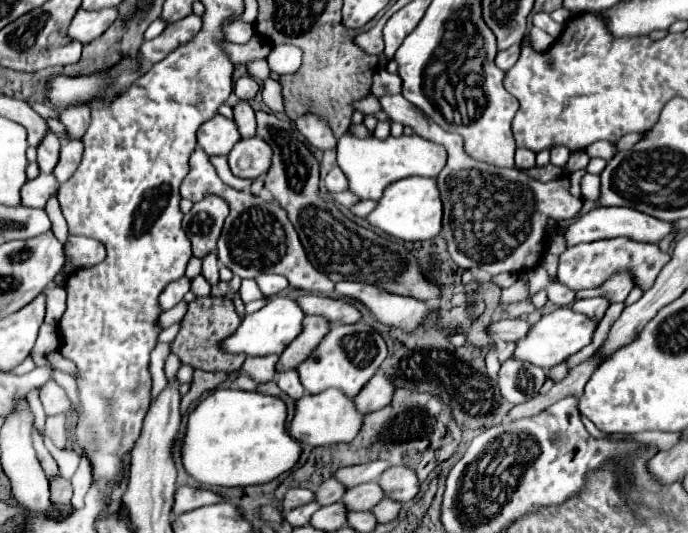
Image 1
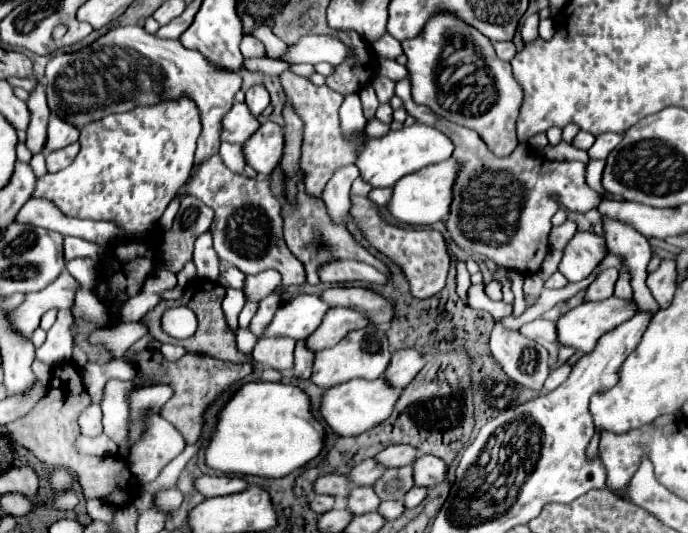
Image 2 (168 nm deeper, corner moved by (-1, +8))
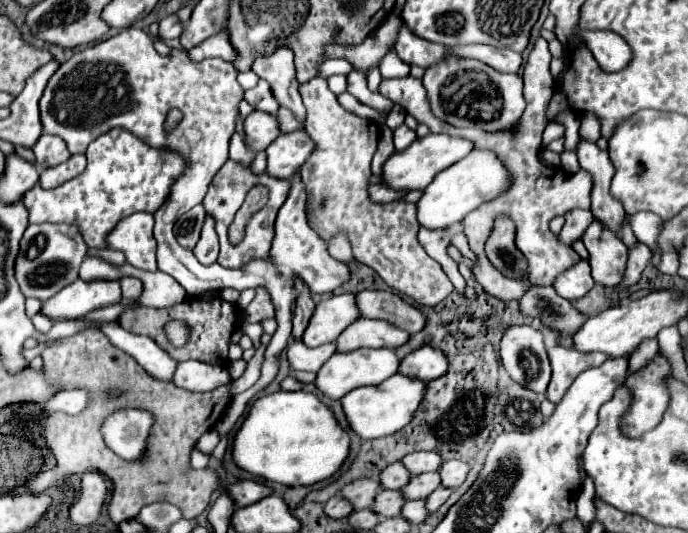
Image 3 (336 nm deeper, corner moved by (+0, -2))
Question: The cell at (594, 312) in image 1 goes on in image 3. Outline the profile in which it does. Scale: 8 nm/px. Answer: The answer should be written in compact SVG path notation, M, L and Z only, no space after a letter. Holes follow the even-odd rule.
M593 220L583 234L583 244L591 254L589 264L593 270L593 280L609 288L619 286L627 264L627 248L621 238L601 222Z

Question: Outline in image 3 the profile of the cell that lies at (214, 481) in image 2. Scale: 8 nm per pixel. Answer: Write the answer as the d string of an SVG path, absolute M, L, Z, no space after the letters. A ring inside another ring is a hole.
M243 480L243 482L229 486L229 492L231 492L231 498L243 508L247 504L255 504L255 502L267 498L269 494L273 494L273 488L259 484L255 480Z

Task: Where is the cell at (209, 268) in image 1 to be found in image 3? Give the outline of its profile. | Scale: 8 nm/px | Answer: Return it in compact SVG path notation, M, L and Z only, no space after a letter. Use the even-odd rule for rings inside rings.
M207 216L207 220L203 224L201 240L197 242L193 254L205 266L217 262L217 256L219 256L219 236L215 232L215 218L213 216Z

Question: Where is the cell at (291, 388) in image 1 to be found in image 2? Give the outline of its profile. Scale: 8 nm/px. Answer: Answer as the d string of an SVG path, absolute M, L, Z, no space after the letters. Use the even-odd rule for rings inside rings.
M298 340L296 350L294 350L292 376L296 380L308 380L312 374L312 362L314 362L314 354L308 352L308 348L304 348L304 340Z

